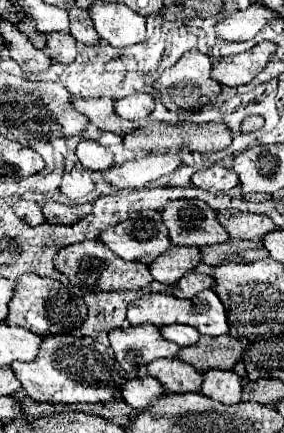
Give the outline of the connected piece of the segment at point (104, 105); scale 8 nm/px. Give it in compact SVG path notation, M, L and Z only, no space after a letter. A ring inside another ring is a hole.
M73 97L73 105L79 113L87 115L89 121L93 125L97 125L101 131L111 131L115 135L127 135L133 133L137 127L137 123L121 119L115 113L115 105L111 99L101 97L101 99L77 99Z

